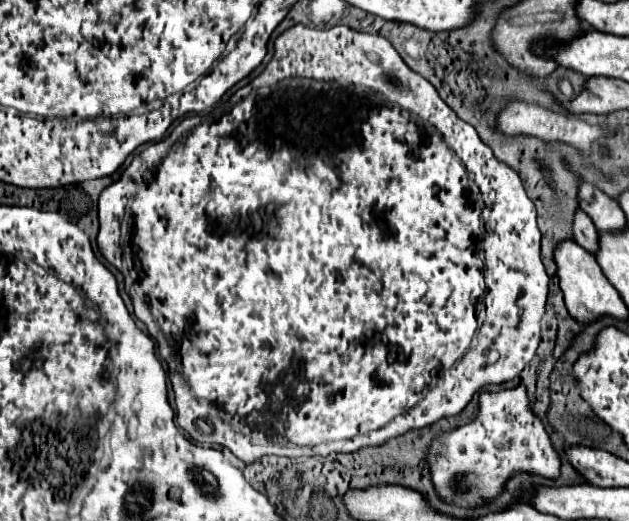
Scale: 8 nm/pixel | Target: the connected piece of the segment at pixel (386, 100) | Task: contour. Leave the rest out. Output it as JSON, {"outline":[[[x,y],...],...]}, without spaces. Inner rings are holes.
{"outline":[[[299,23],[299,25],[295,25],[295,27],[291,27],[291,29],[287,29],[287,31],[285,31],[285,33],[281,33],[281,35],[279,35],[279,37],[277,37],[277,39],[275,39],[275,53],[273,53],[273,57],[271,57],[271,61],[269,61],[269,63],[267,63],[267,67],[265,67],[265,71],[263,71],[263,73],[261,73],[261,75],[257,75],[257,77],[255,77],[255,79],[253,79],[253,81],[251,81],[251,83],[249,83],[249,85],[245,85],[245,87],[243,87],[243,89],[239,89],[239,91],[237,91],[237,93],[233,93],[233,95],[231,95],[231,99],[229,99],[229,103],[219,103],[219,105],[215,105],[215,107],[213,107],[213,109],[211,109],[211,111],[209,111],[209,113],[205,113],[205,115],[193,115],[193,117],[185,117],[185,119],[183,119],[183,121],[181,121],[181,123],[179,123],[179,125],[177,125],[177,127],[175,127],[175,129],[173,129],[173,131],[171,131],[171,135],[169,135],[169,137],[167,137],[167,139],[161,139],[161,141],[159,141],[159,143],[153,143],[153,145],[149,145],[149,147],[147,147],[147,149],[145,149],[145,151],[141,151],[141,153],[139,153],[139,155],[135,155],[135,159],[133,159],[133,161],[131,161],[131,165],[129,165],[129,167],[127,167],[127,169],[125,169],[125,171],[123,171],[123,173],[121,173],[121,177],[119,177],[119,181],[115,181],[115,183],[111,183],[111,185],[109,185],[109,187],[105,187],[105,189],[103,189],[103,193],[101,193],[101,199],[99,199],[99,223],[101,223],[101,227],[99,227],[99,235],[97,235],[97,243],[99,243],[99,249],[101,249],[101,253],[103,253],[103,257],[105,257],[105,259],[107,259],[107,261],[109,261],[109,263],[111,263],[111,265],[115,265],[115,267],[117,267],[117,269],[119,269],[119,271],[121,271],[121,273],[123,273],[123,277],[125,277],[125,291],[127,291],[127,293],[129,293],[129,295],[131,295],[131,299],[133,299],[133,307],[135,307],[135,315],[137,315],[137,317],[139,317],[139,319],[141,319],[141,321],[143,321],[143,323],[145,323],[145,325],[147,325],[147,331],[149,331],[149,323],[155,323],[155,325],[157,325],[157,327],[159,327],[159,331],[161,331],[161,335],[165,335],[165,339],[167,339],[167,347],[163,347],[163,349],[161,349],[161,351],[163,351],[163,353],[161,353],[161,357],[163,357],[163,359],[165,359],[165,361],[167,361],[167,363],[169,363],[169,379],[171,379],[171,385],[173,385],[173,391],[175,391],[175,397],[177,397],[177,423],[179,423],[179,425],[181,425],[181,427],[183,427],[183,429],[185,429],[185,431],[187,431],[187,433],[189,433],[189,435],[191,435],[191,439],[193,439],[193,441],[197,441],[197,443],[219,443],[219,445],[223,445],[223,447],[227,447],[227,449],[231,449],[231,451],[233,451],[233,455],[235,455],[235,457],[239,457],[239,459],[241,459],[241,461],[245,461],[245,463],[251,463],[251,461],[255,461],[255,459],[257,459],[257,457],[263,457],[263,455],[283,455],[283,457],[303,457],[303,455],[331,455],[331,453],[351,453],[351,451],[353,451],[353,449],[361,449],[361,445],[379,445],[379,443],[385,443],[385,441],[387,441],[387,439],[393,439],[393,437],[397,437],[397,435],[401,435],[401,433],[407,433],[407,431],[411,431],[411,429],[417,429],[417,427],[425,427],[425,425],[431,425],[431,423],[435,423],[435,421],[439,421],[439,419],[445,419],[445,417],[451,417],[451,415],[459,415],[459,413],[461,413],[461,411],[463,411],[463,409],[465,409],[465,407],[467,407],[467,405],[469,405],[469,401],[471,401],[471,399],[473,399],[473,395],[475,395],[475,393],[477,393],[477,391],[479,391],[479,389],[481,389],[481,387],[483,387],[483,385],[501,385],[501,383],[505,383],[505,381],[511,381],[511,379],[515,379],[515,377],[517,377],[517,375],[519,375],[519,373],[521,373],[521,371],[523,371],[523,367],[525,367],[525,365],[527,365],[527,363],[529,363],[529,361],[531,361],[531,359],[533,359],[533,355],[535,355],[535,351],[537,351],[537,345],[539,345],[539,337],[541,337],[541,319],[543,319],[543,315],[545,315],[545,305],[547,305],[547,293],[549,293],[549,277],[547,277],[547,273],[545,273],[545,265],[543,265],[543,261],[541,261],[541,253],[539,253],[539,247],[541,247],[541,233],[539,233],[539,229],[537,229],[537,215],[535,215],[535,205],[533,205],[533,203],[531,203],[531,201],[529,201],[529,197],[527,197],[527,193],[525,193],[525,189],[523,189],[523,185],[521,185],[521,179],[519,179],[519,175],[517,175],[517,171],[515,171],[515,169],[511,169],[511,167],[509,167],[509,165],[507,165],[507,163],[503,163],[503,161],[499,161],[499,159],[497,159],[497,157],[495,157],[495,155],[493,155],[493,151],[491,151],[491,147],[487,147],[487,145],[485,145],[485,143],[483,143],[483,141],[481,141],[481,139],[479,139],[479,135],[477,135],[477,131],[475,131],[475,129],[473,129],[473,127],[469,127],[469,125],[467,125],[467,123],[465,123],[465,121],[461,121],[461,119],[459,119],[459,117],[457,117],[457,115],[455,115],[455,111],[453,111],[453,109],[451,109],[451,107],[449,107],[449,105],[447,105],[447,103],[445,103],[445,101],[443,101],[443,99],[441,99],[441,97],[439,97],[439,93],[437,93],[437,89],[435,89],[435,87],[433,87],[433,85],[431,85],[431,83],[429,83],[429,81],[427,81],[427,79],[425,79],[425,77],[421,77],[421,75],[419,75],[419,73],[417,73],[417,71],[413,71],[413,69],[411,69],[411,67],[407,67],[407,65],[405,65],[405,61],[403,61],[403,59],[401,59],[401,57],[399,57],[399,53],[397,53],[397,51],[395,51],[395,49],[393,49],[393,45],[391,45],[391,43],[389,43],[389,41],[387,41],[387,39],[385,39],[385,37],[379,37],[379,35],[369,35],[369,33],[361,33],[361,31],[357,31],[357,29],[351,29],[351,27],[347,27],[347,25],[339,25],[339,27],[333,27],[333,29],[309,29],[309,27],[305,27],[305,25],[301,25],[301,23]],[[481,305],[485,305],[485,307],[487,307],[487,319],[485,319],[485,321],[483,321],[483,325],[481,325],[481,327],[479,327],[479,329],[477,329],[477,325],[479,325],[479,323],[477,323],[477,307],[481,307]],[[475,331],[477,331],[477,345],[475,345],[475,347],[473,347],[473,349],[471,349],[471,359],[461,359],[461,357],[465,357],[465,355],[467,355],[467,353],[469,353],[469,345],[471,345],[471,341],[473,341],[473,335],[475,335]]]}

